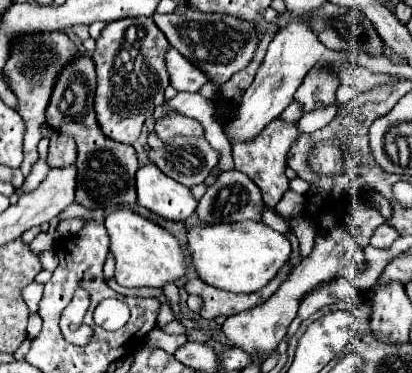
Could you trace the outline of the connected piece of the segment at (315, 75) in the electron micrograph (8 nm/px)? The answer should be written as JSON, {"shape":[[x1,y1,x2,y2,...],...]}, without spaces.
{"shape":[[316,65,304,77,304,83,298,87,298,91,294,95,294,101,302,105,304,113,310,113,318,107,332,105,336,101,334,91,338,89,338,85,340,85,340,81,336,75,328,73,320,65]]}

